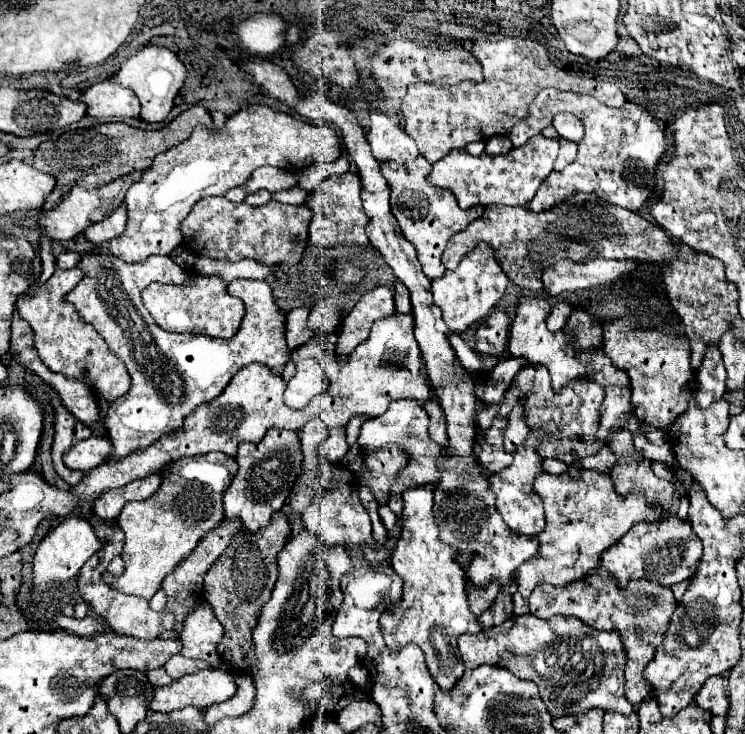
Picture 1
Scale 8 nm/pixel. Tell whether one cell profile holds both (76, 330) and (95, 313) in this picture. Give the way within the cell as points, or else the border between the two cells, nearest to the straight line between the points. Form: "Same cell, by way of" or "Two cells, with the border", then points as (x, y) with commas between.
Two cells, with the border (67, 302), (74, 305), (79, 318), (85, 324), (90, 324), (105, 342)

